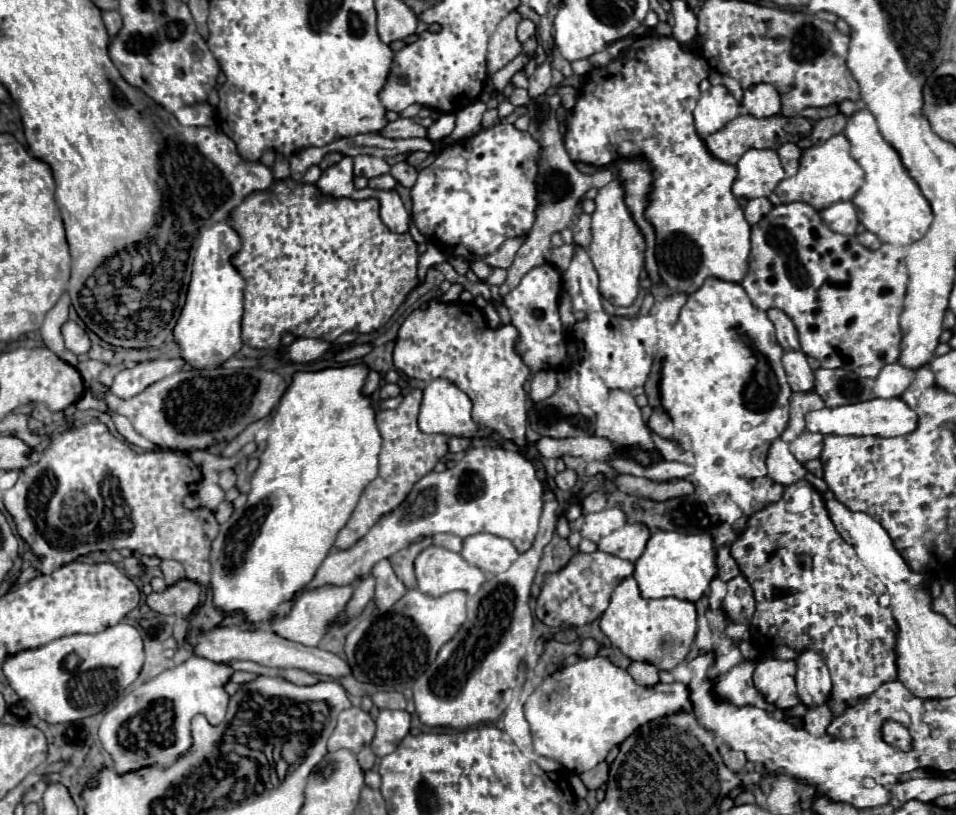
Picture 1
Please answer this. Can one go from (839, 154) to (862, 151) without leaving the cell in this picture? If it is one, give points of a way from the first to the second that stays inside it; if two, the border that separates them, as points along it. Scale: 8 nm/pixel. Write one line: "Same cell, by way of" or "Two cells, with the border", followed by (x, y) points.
Two cells, with the border (843, 133), (850, 140), (852, 157), (861, 165), (865, 173), (865, 185), (859, 188), (859, 191), (851, 201)

